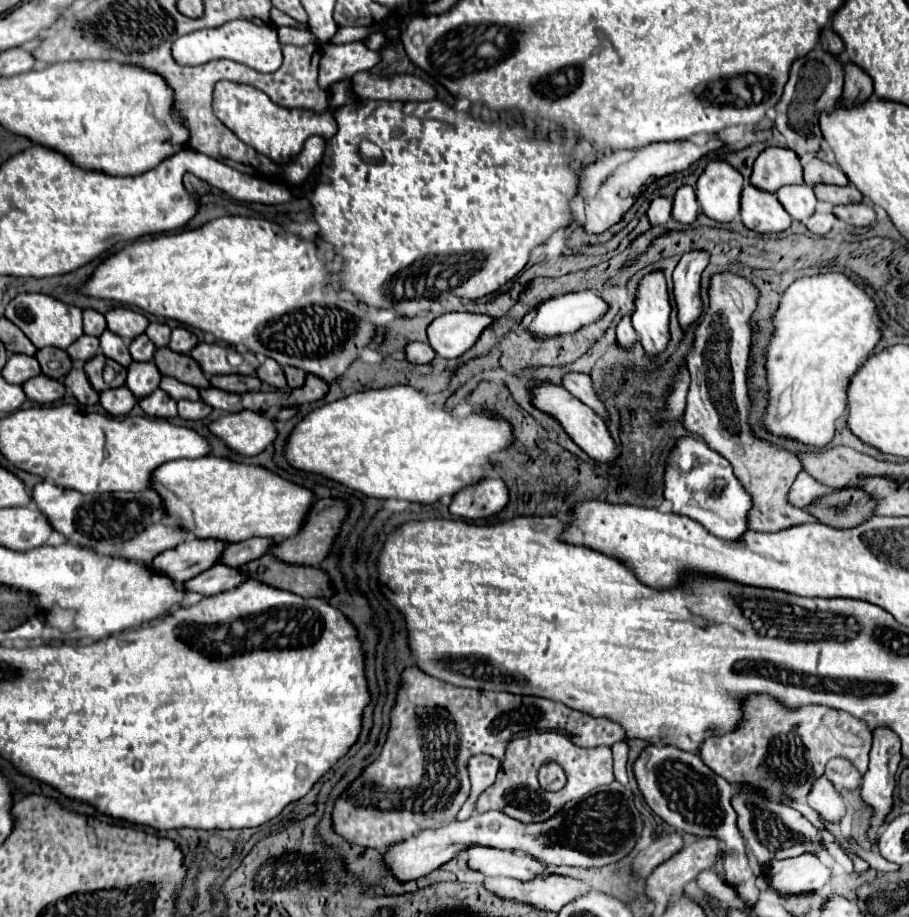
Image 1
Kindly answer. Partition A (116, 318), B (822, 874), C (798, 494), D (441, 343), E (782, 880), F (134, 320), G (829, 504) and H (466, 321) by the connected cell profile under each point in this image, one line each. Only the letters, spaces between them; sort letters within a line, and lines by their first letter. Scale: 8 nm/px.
A F
B E
C
D H
G

